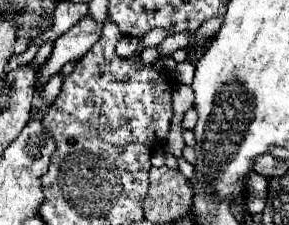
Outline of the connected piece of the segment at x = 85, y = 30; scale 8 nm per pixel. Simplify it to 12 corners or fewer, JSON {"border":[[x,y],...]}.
{"border":[[85,16],[57,38],[49,60],[37,70],[45,86],[67,62],[81,60],[101,38],[103,24]]}

